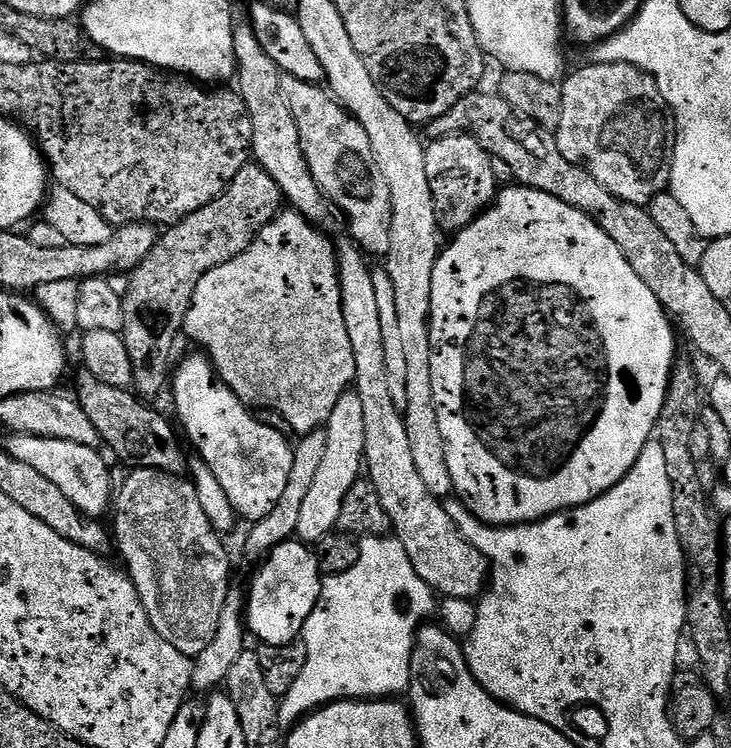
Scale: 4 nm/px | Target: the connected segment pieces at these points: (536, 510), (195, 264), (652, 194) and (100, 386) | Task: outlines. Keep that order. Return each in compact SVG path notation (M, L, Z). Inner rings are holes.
M523 186L515 187L501 187L491 205L485 208L474 222L466 225L461 232L455 233L449 239L452 240L449 244L447 241L443 245L438 262L434 266L434 282L430 286L430 306L432 307L430 375L434 381L434 406L438 410L438 427L442 429L442 438L446 442L446 462L450 462L452 487L457 493L461 492L464 495L463 503L482 522L497 526L530 524L533 520L544 520L556 512L567 512L570 508L581 508L584 504L589 504L594 498L601 496L603 492L609 492L618 482L622 482L622 478L626 478L626 474L630 474L634 462L638 462L642 450L653 439L656 424L660 421L662 414L662 406L666 402L672 370L678 360L676 357L677 329L674 327L673 321L658 302L658 298L654 298L654 290L650 290L650 286L646 286L646 282L642 282L642 278L638 278L638 274L634 274L634 266L630 266L630 262L626 262L622 250L618 250L618 246L610 238L610 234L606 234L606 230L602 230L590 217L582 214L582 210L578 210L574 206L566 206L566 202L562 202L542 190Z
M250 162L228 183L228 189L214 198L214 202L165 227L159 233L154 250L132 269L132 281L122 292L122 335L134 366L134 388L141 397L152 398L148 396L156 396L169 387L174 372L172 351L176 348L176 339L184 332L186 314L192 305L194 290L198 290L198 282L202 282L210 270L242 255L260 231L280 215L284 203L284 195L274 177L259 164Z
M591 62L577 72L569 71L563 77L562 118L554 129L558 150L570 162L586 168L610 194L622 198L624 202L647 206L652 200L669 191L670 170L676 145L676 126L670 115L668 103L658 90L655 76L643 72L633 64L602 64Z
M83 370L77 372L74 389L76 401L82 406L82 410L86 410L86 418L94 422L101 441L105 445L109 444L113 454L122 463L128 464L129 469L153 468L180 474L189 467L189 457L184 457L184 448L176 437L177 429L171 419L168 421L162 413L155 412L148 405L151 403L145 402L135 391L110 386L109 383L96 378L94 374Z

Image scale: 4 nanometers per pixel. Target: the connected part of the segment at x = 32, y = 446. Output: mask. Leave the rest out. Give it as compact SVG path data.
M12 434L7 437L6 450L18 462L26 462L26 466L34 466L39 470L78 510L82 510L87 516L103 517L103 512L109 511L114 500L114 484L112 488L112 472L108 464L99 455L97 449L90 446L78 446L78 442L62 442L54 438L42 438L41 436L21 436Z

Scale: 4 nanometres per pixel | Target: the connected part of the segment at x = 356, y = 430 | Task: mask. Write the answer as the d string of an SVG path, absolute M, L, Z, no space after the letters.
M355 390L344 392L342 398L338 398L328 419L326 431L326 455L318 466L318 474L314 476L314 483L310 486L310 494L306 494L306 499L302 502L302 511L298 514L296 527L296 536L309 546L318 545L320 540L337 531L342 502L346 502L350 486L354 486L354 482L361 479L362 469L366 464L366 410L363 409L362 398Z

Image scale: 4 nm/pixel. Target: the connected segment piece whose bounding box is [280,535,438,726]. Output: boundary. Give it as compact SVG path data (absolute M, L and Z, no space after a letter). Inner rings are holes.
M365 536L359 541L360 557L345 573L325 575L320 586L320 600L314 606L302 633L306 646L306 666L298 682L280 700L280 722L295 726L305 715L336 700L396 698L412 687L412 651L416 634L437 611L438 600L431 588L414 570L402 542L387 536Z

